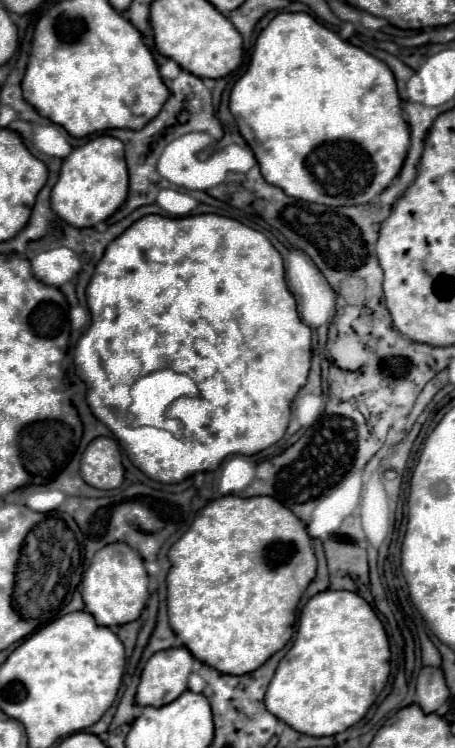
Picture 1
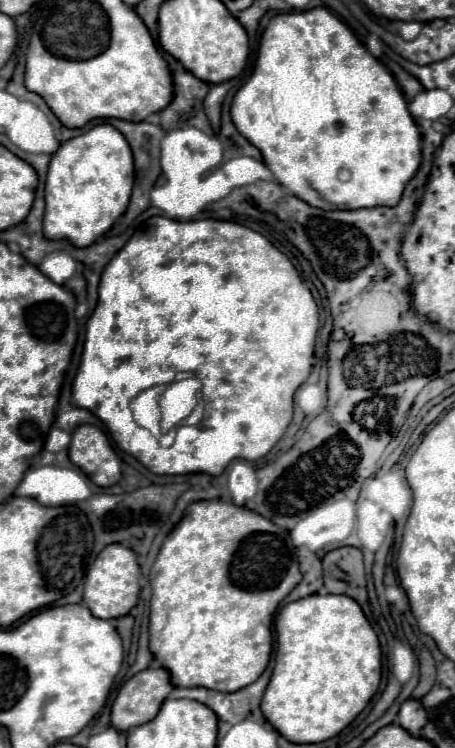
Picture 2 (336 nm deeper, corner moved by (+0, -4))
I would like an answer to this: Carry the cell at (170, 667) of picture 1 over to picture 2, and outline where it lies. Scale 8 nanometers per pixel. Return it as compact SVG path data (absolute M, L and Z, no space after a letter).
M150 666L136 676L132 676L118 692L114 704L112 704L112 726L120 732L128 732L130 728L136 728L138 724L146 724L154 720L154 716L160 712L162 702L166 696L174 690L174 684L170 680L170 672L162 666Z

